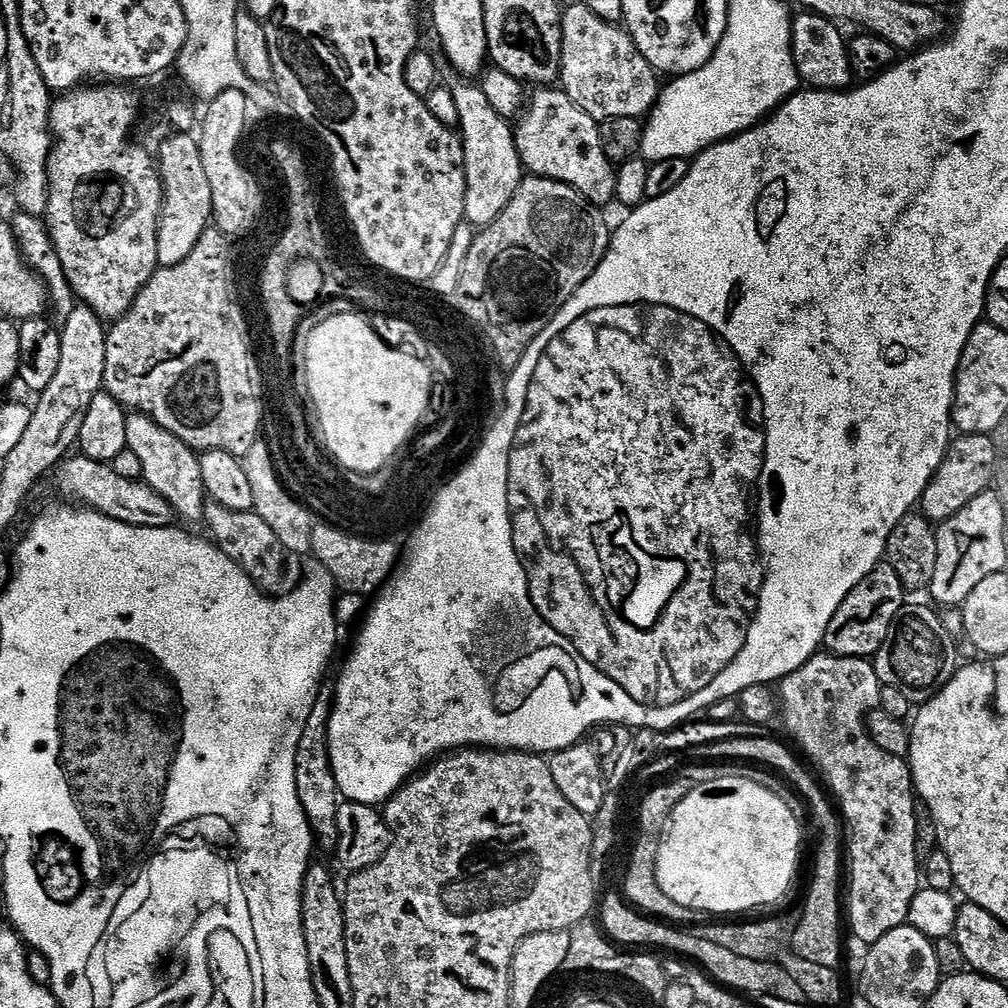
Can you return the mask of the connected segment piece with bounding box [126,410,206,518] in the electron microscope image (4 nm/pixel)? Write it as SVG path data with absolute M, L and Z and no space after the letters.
M136 410L127 417L126 442L128 449L142 461L144 471L143 483L149 484L170 506L175 510L177 517L196 516L203 517L206 493L202 482L202 470L200 469L200 456L189 448L186 442L182 442L170 430L158 426L151 415Z

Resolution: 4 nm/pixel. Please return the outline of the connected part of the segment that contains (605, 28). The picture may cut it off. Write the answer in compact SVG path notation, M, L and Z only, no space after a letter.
M572 4L563 9L562 58L560 79L562 91L586 114L598 122L610 118L640 120L651 113L662 91L662 80L655 68L642 58L632 36L623 27L604 21L599 11L588 4Z

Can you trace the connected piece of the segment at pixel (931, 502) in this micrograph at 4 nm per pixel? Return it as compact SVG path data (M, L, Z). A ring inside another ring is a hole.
M960 434L953 439L942 466L926 486L918 505L919 515L931 522L943 522L954 518L962 506L970 506L978 494L989 491L995 478L997 454L991 435L969 436Z

